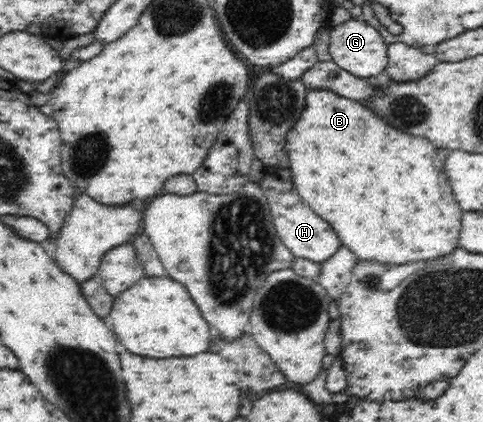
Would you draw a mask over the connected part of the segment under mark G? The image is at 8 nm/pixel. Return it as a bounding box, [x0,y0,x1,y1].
[329,18,388,78]

